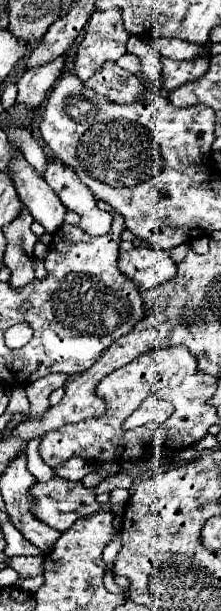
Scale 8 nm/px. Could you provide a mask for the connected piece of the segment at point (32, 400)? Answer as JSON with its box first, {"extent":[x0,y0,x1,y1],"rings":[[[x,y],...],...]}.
{"extent":[25,373,67,417],"rings":[[[53,373],[53,375],[41,377],[35,383],[31,383],[25,389],[27,399],[29,399],[29,405],[31,405],[29,417],[41,417],[51,407],[51,403],[49,403],[51,391],[55,391],[57,387],[63,387],[65,381],[67,381],[67,375],[65,373]]]}

